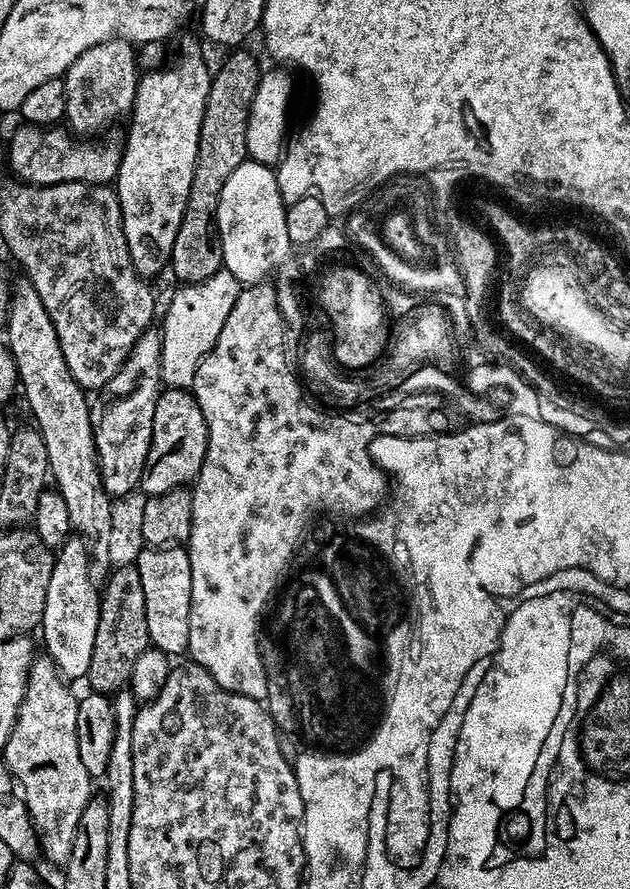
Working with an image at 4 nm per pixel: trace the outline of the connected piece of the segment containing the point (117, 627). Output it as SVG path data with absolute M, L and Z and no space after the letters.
M135 564L113 567L108 574L108 581L102 584L100 592L100 617L86 684L91 691L112 694L129 683L134 662L150 645L146 630L146 594L142 594L142 578L138 578Z

